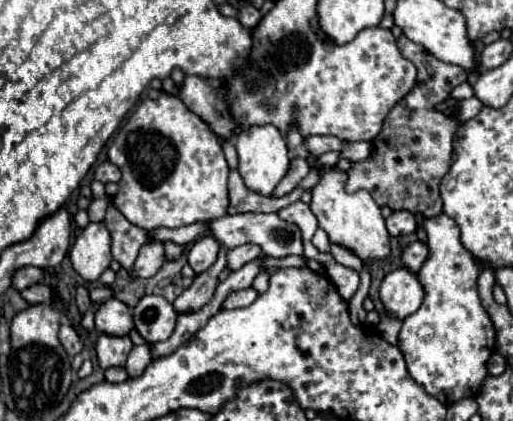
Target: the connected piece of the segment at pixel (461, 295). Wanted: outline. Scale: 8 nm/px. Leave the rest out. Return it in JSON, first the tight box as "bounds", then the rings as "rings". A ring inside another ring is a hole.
{"bounds":[399,213,497,405],"rings":[[[441,213],[425,221],[425,231],[427,231],[427,237],[429,237],[427,243],[431,249],[431,255],[425,261],[425,267],[421,267],[419,271],[421,285],[425,287],[425,301],[413,315],[405,317],[405,325],[401,327],[401,333],[399,333],[399,349],[407,361],[409,375],[417,383],[421,383],[429,395],[437,397],[445,405],[451,405],[463,397],[475,397],[479,393],[481,383],[487,377],[487,359],[497,347],[495,329],[477,293],[477,279],[481,271],[485,269],[485,263],[479,261],[469,251],[465,251],[465,247],[459,241],[457,223],[449,219],[445,213]]]}

